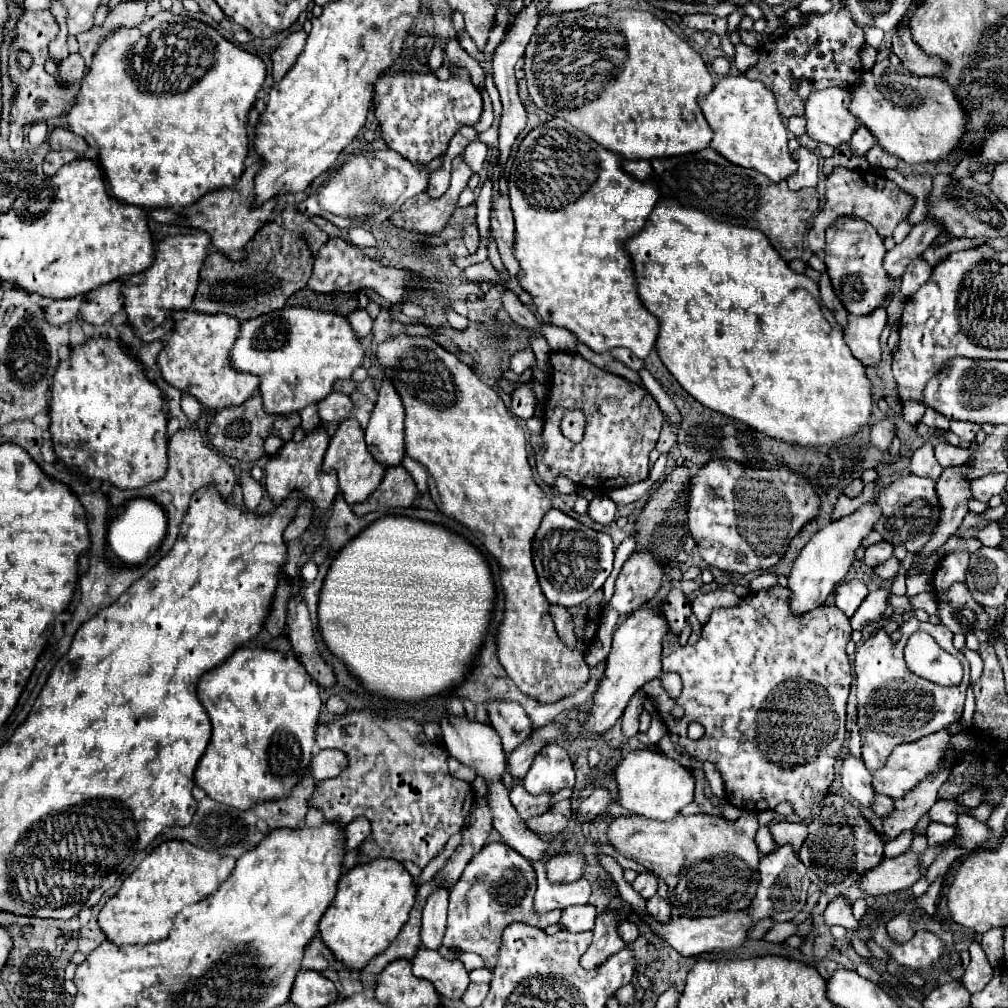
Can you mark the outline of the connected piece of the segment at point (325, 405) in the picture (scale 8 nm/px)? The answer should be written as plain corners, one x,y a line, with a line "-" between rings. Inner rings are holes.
329,393
323,401
319,401
319,417
323,423
339,423
343,419
347,419
353,411
353,403
347,395
343,393

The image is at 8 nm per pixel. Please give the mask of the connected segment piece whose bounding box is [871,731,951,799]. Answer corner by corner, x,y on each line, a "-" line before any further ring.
939,731
939,733
931,733
927,737
921,737
919,741
913,741
913,743
905,743
905,745
897,745
893,749
893,753
889,755
887,763
883,765
883,769
875,771
873,773
873,789
877,793
883,793
891,799
899,799
903,797
905,793
909,793
923,777
927,777
929,773
937,771
941,759
945,757
945,747
949,745
951,741
951,735
947,731

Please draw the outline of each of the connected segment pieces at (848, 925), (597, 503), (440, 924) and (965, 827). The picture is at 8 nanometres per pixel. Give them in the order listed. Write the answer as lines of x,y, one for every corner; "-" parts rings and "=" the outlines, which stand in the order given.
835,897
829,901
825,913
823,913
823,921
827,925
843,925
849,931
857,931
859,923
851,913
851,907
847,905
847,897
=
595,497
591,503
589,503
589,509
587,509
587,515
601,523
601,525
609,525
613,519
615,519
615,511
617,511
617,505
609,499
609,497
=
441,885
435,893
429,895
423,907
423,927
421,939
425,949
439,949
447,925
447,905
449,905
449,887
=
959,815
959,837
953,845
963,847
965,851
975,851
989,835
987,823
979,823
969,815

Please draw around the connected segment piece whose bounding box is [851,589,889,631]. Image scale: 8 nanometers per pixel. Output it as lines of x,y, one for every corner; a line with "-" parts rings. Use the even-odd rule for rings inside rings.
873,589
869,593
869,597
859,605
855,615
851,617
851,627
863,631
871,623
879,621
881,613
889,607
887,605
887,595
889,595
889,591
885,591
885,589

